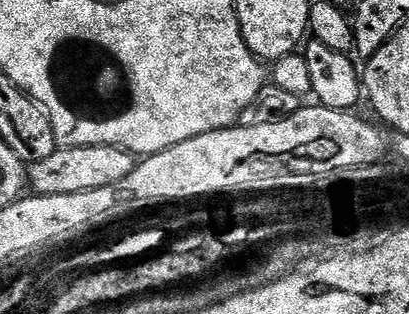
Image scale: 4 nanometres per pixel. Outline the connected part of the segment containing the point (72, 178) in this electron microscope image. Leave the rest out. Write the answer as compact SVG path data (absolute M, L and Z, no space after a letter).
M87 145L86 147L61 147L51 157L28 164L27 183L36 194L83 193L87 189L103 189L115 181L123 181L131 173L135 162L132 151L111 145Z

